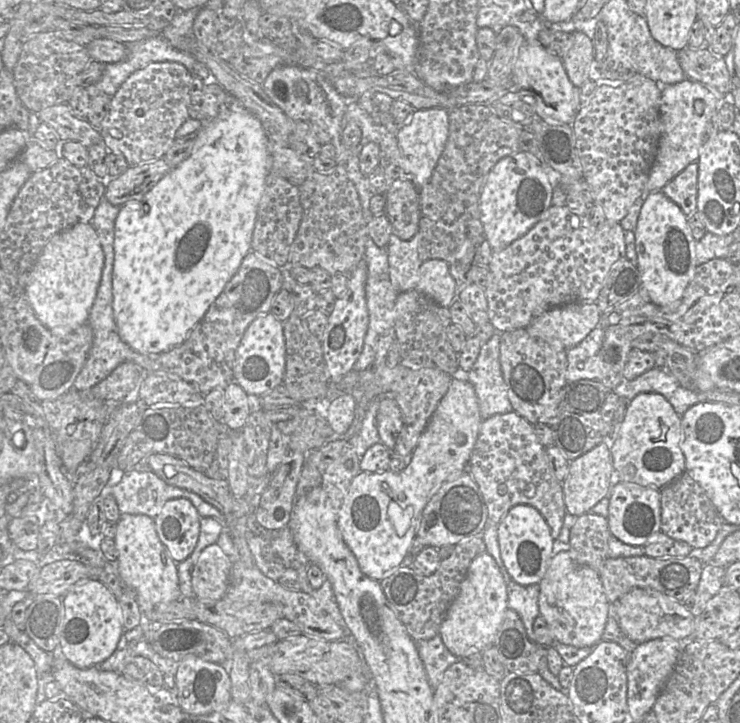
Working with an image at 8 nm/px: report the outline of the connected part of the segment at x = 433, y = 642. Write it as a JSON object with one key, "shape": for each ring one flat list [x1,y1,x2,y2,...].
{"shape":[[439,634,429,640,418,641,416,644,428,681,435,689,441,682,446,669,460,658,448,650]]}

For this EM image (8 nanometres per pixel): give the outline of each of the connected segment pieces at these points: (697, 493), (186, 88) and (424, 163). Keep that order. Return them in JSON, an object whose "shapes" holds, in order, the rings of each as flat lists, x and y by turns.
{"shapes":[[[686,471,660,489,660,505,661,532,674,540,685,542,693,550,710,545,723,523,706,492]],[[153,62,133,72,112,96,110,111,100,128,102,143,108,151,124,156,129,166,163,158,174,142,177,130,190,117,194,77,184,65,177,62]],[[441,108,415,110,405,124,398,128,397,142,404,159,405,172,410,174,411,180,419,189,430,182,434,168,441,156,449,136,449,111]]]}

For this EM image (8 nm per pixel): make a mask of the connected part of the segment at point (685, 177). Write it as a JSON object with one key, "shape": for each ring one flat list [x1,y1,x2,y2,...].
{"shape":[[692,162,670,180,661,192,675,202,685,215,697,212,698,163]]}

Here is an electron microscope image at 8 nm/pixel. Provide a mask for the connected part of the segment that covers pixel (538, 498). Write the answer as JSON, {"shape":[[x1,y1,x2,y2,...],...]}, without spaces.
{"shape":[[511,411,494,414,483,420,467,470,476,482,486,504,487,525,497,525,511,507,517,504,527,504,541,513,550,527,552,537,557,540,566,514,562,483,554,476,545,454,545,447,535,434,533,425,525,418]]}

